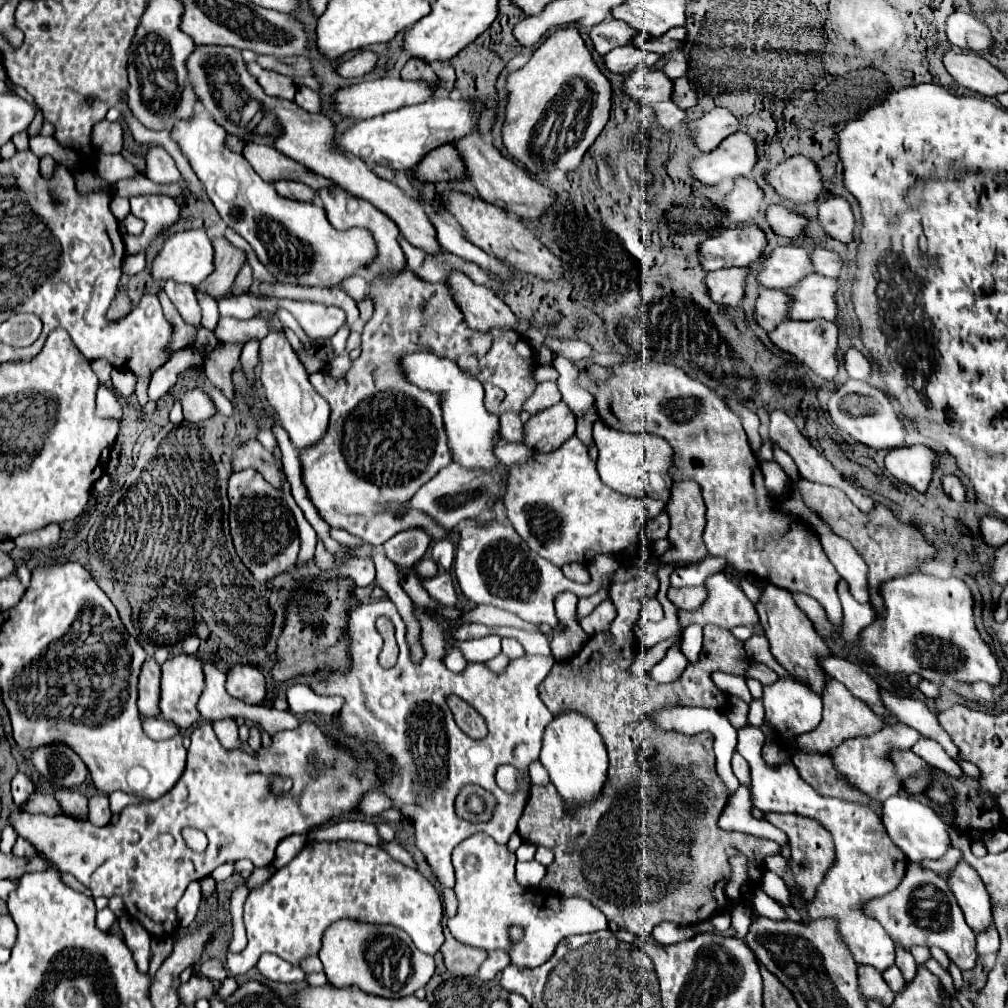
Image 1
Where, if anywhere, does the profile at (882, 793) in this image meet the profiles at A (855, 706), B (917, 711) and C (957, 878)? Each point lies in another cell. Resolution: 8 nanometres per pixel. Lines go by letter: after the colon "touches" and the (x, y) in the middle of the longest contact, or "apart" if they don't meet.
A: touches (855, 737)
B: touches (911, 727)
C: apart

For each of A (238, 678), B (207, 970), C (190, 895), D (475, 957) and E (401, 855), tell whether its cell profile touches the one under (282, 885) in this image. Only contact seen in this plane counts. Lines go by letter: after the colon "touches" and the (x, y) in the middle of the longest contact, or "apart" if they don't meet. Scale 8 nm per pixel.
A: apart
B: touches (226, 969)
C: apart
D: touches (444, 937)
E: touches (396, 859)

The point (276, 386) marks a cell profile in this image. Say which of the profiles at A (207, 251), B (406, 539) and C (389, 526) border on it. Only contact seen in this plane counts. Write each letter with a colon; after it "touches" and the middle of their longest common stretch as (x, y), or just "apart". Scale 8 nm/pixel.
A: apart
B: apart
C: touches (329, 412)

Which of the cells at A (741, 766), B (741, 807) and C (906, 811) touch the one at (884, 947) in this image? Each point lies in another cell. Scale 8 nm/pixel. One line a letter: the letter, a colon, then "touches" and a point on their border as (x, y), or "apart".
A: touches (748, 764)
B: touches (750, 796)
C: touches (891, 840)

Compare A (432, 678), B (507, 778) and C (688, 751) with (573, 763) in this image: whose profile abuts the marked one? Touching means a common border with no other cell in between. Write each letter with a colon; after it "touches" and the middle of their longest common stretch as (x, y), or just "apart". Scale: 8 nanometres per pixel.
A: touches (542, 739)
B: apart
C: touches (606, 754)

